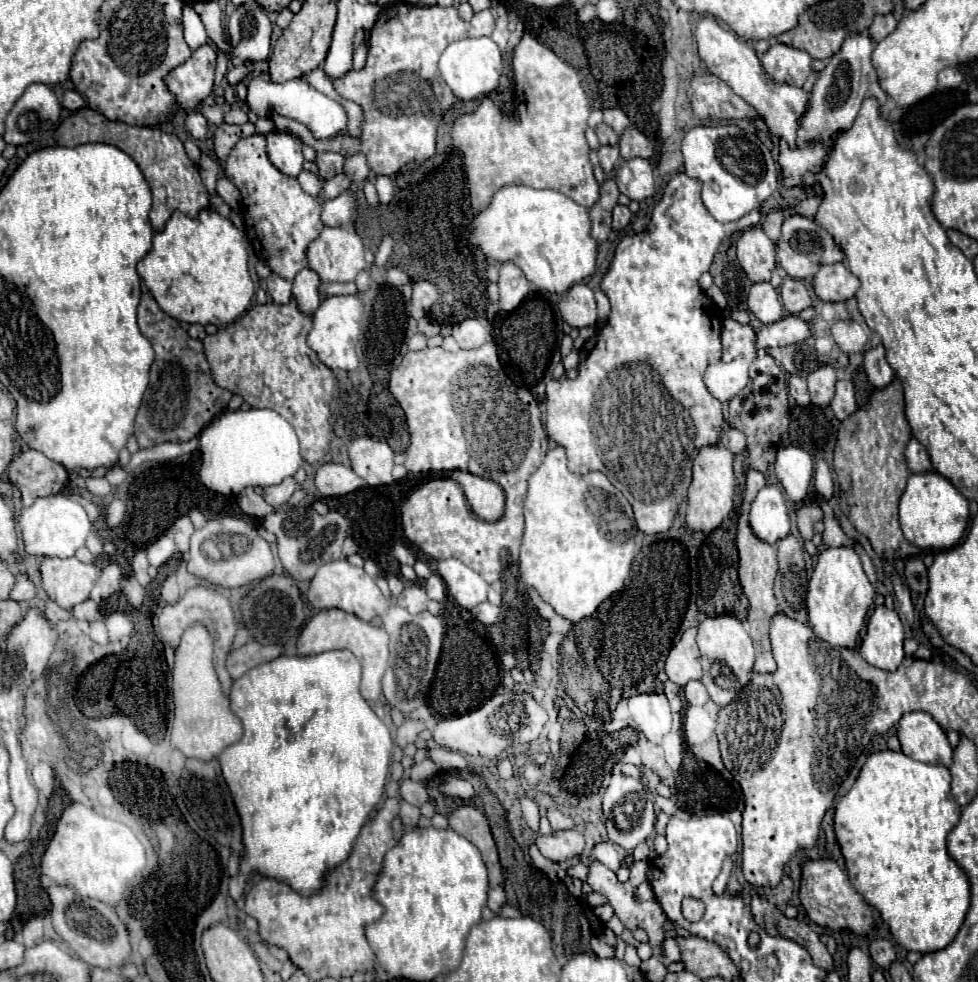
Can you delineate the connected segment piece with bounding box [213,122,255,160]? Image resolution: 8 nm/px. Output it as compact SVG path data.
M251 122L243 124L243 126L231 126L231 124L221 124L215 132L215 154L219 160L225 160L231 152L231 148L245 136L253 136L255 134L255 126Z

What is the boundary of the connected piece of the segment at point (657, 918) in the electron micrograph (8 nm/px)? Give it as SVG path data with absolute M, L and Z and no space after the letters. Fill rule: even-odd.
M593 862L589 864L589 878L587 878L587 884L593 888L593 892L605 896L609 900L609 904L613 906L615 914L619 916L619 920L625 924L625 928L629 930L635 930L635 928L641 928L647 932L649 936L649 944L655 948L655 946L661 946L663 940L665 940L665 922L667 922L667 916L665 912L661 910L659 902L657 900L649 900L649 902L639 902L633 894L635 894L635 888L639 884L643 884L647 880L647 870L649 870L649 864L647 862L635 862L633 868L631 868L631 876L627 882L619 882L615 872L609 870L607 866L599 864L599 862Z

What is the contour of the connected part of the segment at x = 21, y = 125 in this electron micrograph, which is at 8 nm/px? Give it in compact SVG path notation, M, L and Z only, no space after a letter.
M31 84L5 120L5 142L27 144L59 122L61 104L47 84Z

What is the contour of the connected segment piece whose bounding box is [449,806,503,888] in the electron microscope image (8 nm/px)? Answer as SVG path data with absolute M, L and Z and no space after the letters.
M461 806L449 816L449 826L457 834L465 836L471 844L475 844L479 848L479 852L483 854L483 862L487 866L487 872L489 872L491 888L501 886L503 874L501 874L499 856L497 856L497 846L493 842L491 830L487 826L485 814L473 806Z

